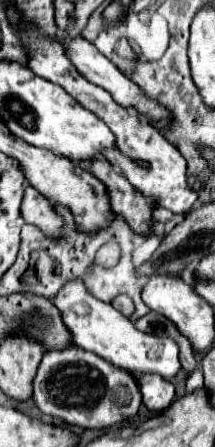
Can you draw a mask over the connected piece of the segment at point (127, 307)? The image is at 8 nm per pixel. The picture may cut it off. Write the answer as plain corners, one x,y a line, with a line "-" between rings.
118,296
118,298
112,302
112,306
114,306
116,310
120,310
122,314
126,314
126,316
130,316
130,314
134,312
134,304
132,304
132,300
130,300
128,296

